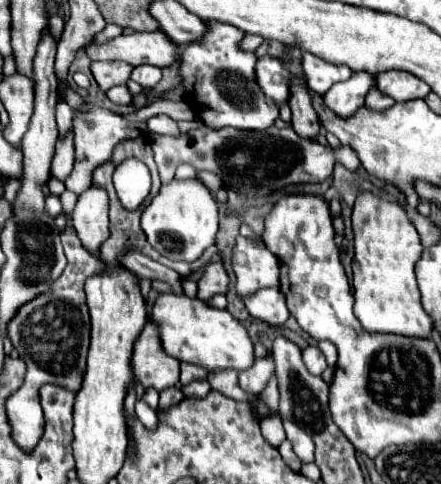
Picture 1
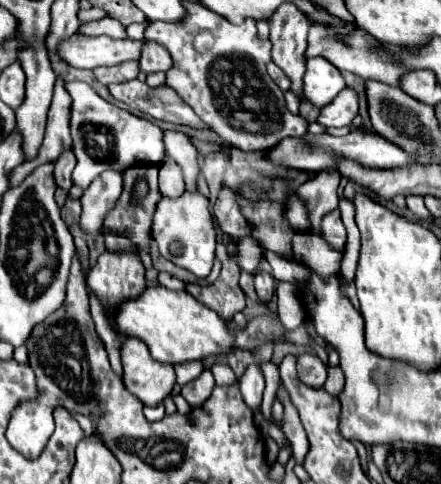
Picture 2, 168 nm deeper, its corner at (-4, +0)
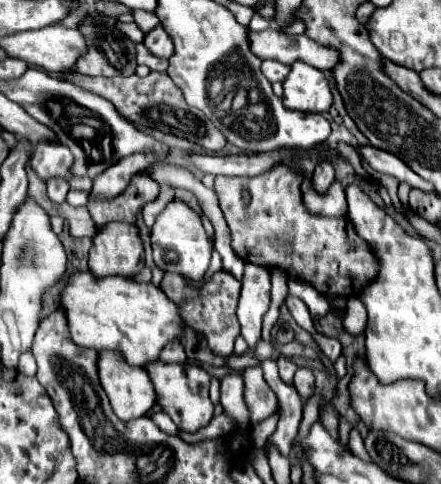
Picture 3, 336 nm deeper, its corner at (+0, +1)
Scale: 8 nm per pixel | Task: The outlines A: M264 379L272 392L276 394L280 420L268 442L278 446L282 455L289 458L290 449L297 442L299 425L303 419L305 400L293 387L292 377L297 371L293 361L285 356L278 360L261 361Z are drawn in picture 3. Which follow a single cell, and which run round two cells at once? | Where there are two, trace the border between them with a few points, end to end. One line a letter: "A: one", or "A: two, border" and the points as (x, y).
A: two, border (277, 361), (276, 366), (279, 376), (285, 382), (292, 385)

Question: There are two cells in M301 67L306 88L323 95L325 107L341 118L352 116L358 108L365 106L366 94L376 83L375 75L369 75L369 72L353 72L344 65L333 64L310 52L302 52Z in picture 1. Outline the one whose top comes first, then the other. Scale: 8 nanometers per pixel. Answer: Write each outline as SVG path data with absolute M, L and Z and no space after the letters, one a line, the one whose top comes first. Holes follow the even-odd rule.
M302 52L301 67L306 88L312 89L320 95L326 94L336 82L348 80L353 74L353 70L346 66L320 59L310 52Z
M365 71L353 72L348 80L336 82L323 95L325 107L341 118L352 116L358 108L365 106L366 94L375 83L375 75Z

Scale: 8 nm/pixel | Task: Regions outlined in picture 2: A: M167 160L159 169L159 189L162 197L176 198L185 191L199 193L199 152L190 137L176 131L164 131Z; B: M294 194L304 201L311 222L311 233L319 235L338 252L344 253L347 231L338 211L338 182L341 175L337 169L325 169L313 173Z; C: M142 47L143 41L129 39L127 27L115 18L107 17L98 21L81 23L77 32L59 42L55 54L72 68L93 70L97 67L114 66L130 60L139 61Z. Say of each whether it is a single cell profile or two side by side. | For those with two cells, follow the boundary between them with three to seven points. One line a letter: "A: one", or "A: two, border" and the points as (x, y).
A: two, border (167, 157), (171, 157), (179, 165), (186, 190)
B: two, border (337, 209), (332, 209), (322, 219), (318, 228), (319, 234)
C: two, border (77, 31), (87, 35), (104, 34), (115, 38), (128, 39)

